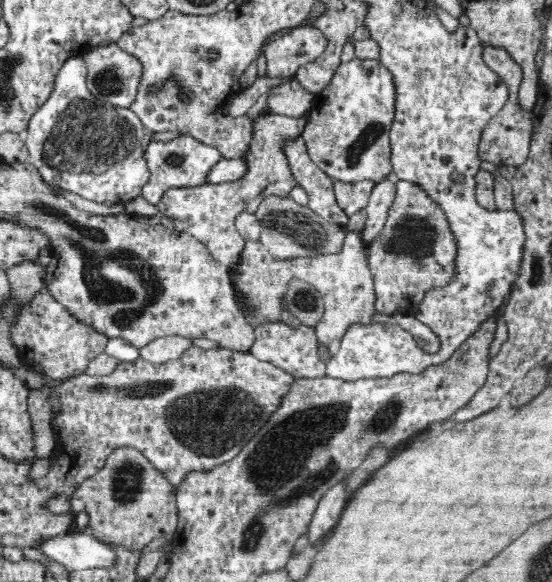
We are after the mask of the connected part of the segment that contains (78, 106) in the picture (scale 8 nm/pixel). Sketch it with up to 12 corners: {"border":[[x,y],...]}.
{"border":[[71,57],[25,134],[52,188],[105,204],[142,194],[148,137],[105,110]]}

